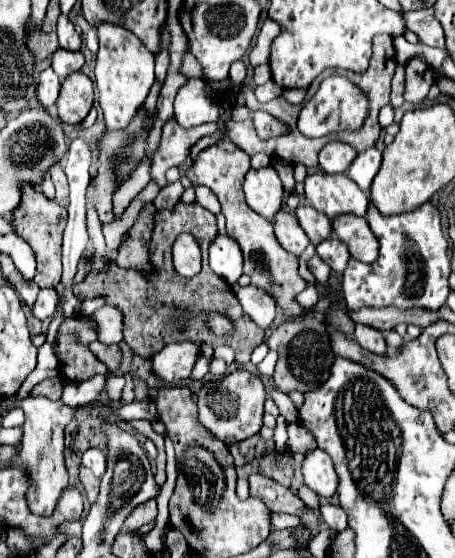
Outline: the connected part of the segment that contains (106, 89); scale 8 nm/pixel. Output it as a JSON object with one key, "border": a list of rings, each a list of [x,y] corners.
{"border":[[[100,24],[98,38],[100,50],[96,60],[96,88],[104,114],[104,130],[126,130],[154,84],[154,54],[132,32],[126,32],[116,24]]]}

